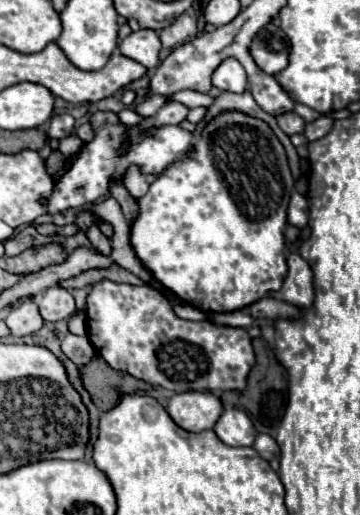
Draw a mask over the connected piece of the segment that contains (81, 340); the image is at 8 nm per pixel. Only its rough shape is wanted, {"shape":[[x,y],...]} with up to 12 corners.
{"shape":[[69,333],[61,349],[75,365],[95,357],[91,341]]}

